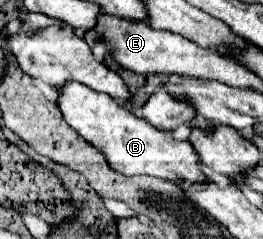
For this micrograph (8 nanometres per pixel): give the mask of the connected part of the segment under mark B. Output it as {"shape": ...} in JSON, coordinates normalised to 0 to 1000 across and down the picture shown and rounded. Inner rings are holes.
{"shape":[[[266,347],[259,364],[228,372],[221,448],[243,473],[243,506],[350,615],[365,615],[403,657],[403,682],[464,732],[570,732],[684,774],[798,757],[760,715],[753,640],[715,582],[677,590],[662,582],[654,548],[608,548],[578,531],[563,506],[517,490],[479,448],[456,448],[456,431],[395,389],[365,389],[312,347]]]}

